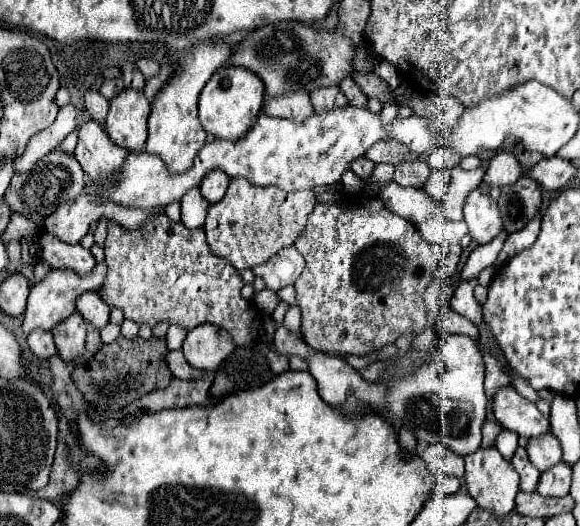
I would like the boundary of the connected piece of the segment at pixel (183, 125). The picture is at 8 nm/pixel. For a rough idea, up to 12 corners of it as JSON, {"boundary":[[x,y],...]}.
{"boundary":[[208,40],[180,56],[158,92],[146,152],[168,172],[192,168],[206,144],[198,96],[230,58]]}

